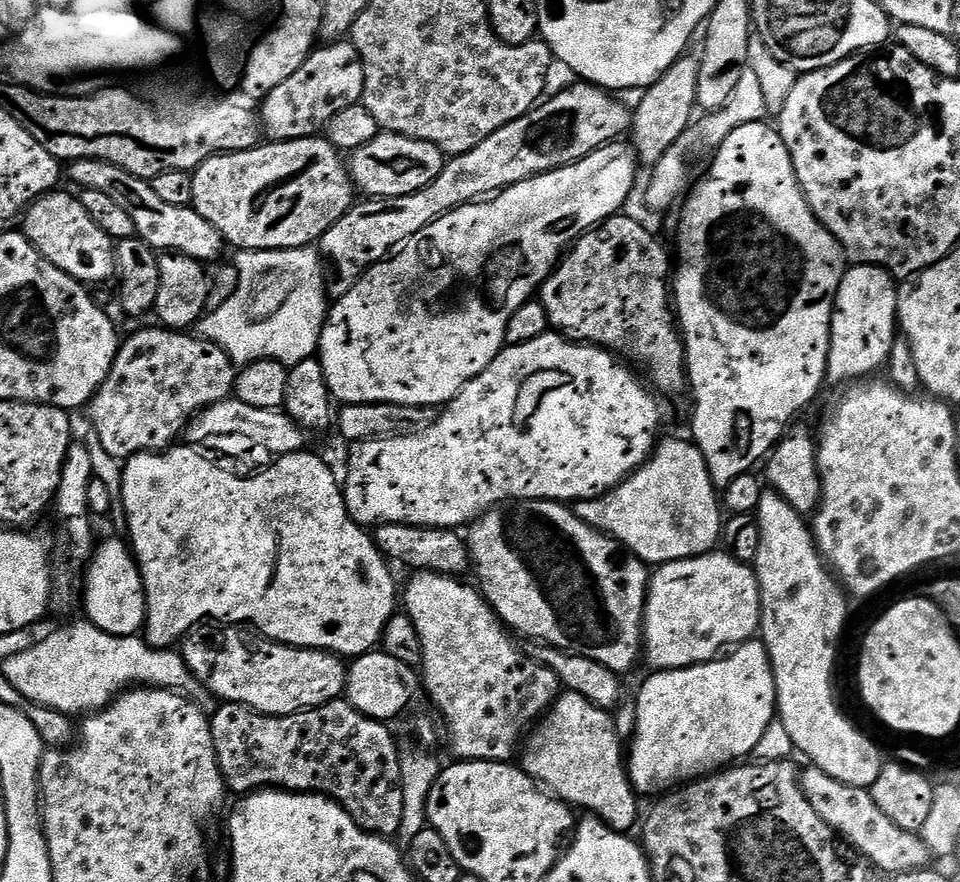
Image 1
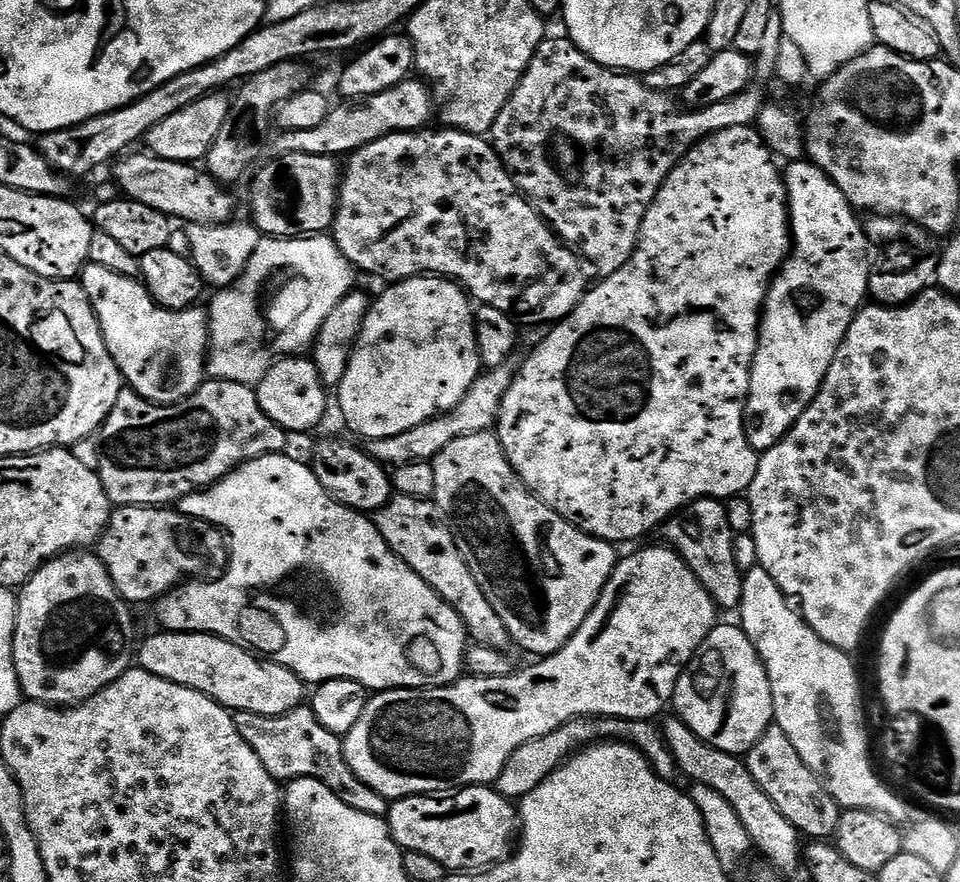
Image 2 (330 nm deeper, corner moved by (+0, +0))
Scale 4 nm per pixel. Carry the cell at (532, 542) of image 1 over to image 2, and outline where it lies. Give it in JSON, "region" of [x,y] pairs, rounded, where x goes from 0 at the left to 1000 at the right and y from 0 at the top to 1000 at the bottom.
{"region":[[[513,488],[498,492],[485,492],[485,497],[473,497],[473,501],[469,501],[469,506],[465,506],[465,510],[460,510],[460,515],[456,515],[448,524],[448,562],[464,592],[467,593],[467,600],[473,605],[473,615],[477,619],[477,628],[481,633],[481,637],[485,637],[485,642],[490,642],[490,651],[494,651],[494,660],[498,660],[502,673],[506,673],[506,683],[510,683],[510,687],[515,687],[515,696],[519,696],[519,701],[523,701],[523,710],[527,710],[532,729],[547,735],[550,739],[555,739],[555,745],[558,746],[576,744],[582,735],[586,735],[589,728],[606,710],[606,705],[610,705],[615,692],[619,692],[631,660],[642,645],[643,622],[633,613],[624,612],[622,608],[616,608],[604,599],[599,599],[593,590],[582,585],[576,576],[566,571],[540,542],[540,537],[533,532],[523,510],[520,493]]]}

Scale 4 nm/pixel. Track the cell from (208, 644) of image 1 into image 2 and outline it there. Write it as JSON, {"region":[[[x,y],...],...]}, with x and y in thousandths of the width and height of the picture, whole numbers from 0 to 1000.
{"region":[[[167,714],[164,718],[164,721],[152,722],[147,730],[145,727],[144,753],[156,764],[173,769],[173,773],[215,787],[243,808],[293,812],[318,797],[318,772],[298,755],[274,747],[244,728],[217,717]]]}

